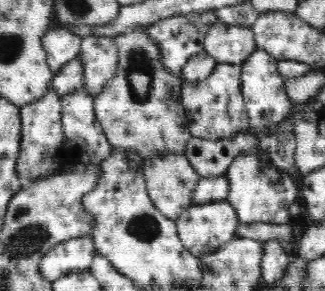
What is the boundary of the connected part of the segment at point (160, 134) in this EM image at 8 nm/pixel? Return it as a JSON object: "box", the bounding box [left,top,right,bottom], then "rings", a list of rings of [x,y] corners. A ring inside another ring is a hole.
{"box":[94,26,192,158],"rings":[[[137,26],[113,37],[119,47],[117,69],[101,93],[94,96],[94,112],[115,149],[133,150],[144,158],[184,155],[192,137],[182,104],[184,81],[163,66],[159,58],[161,50],[145,32],[146,29]]]}

